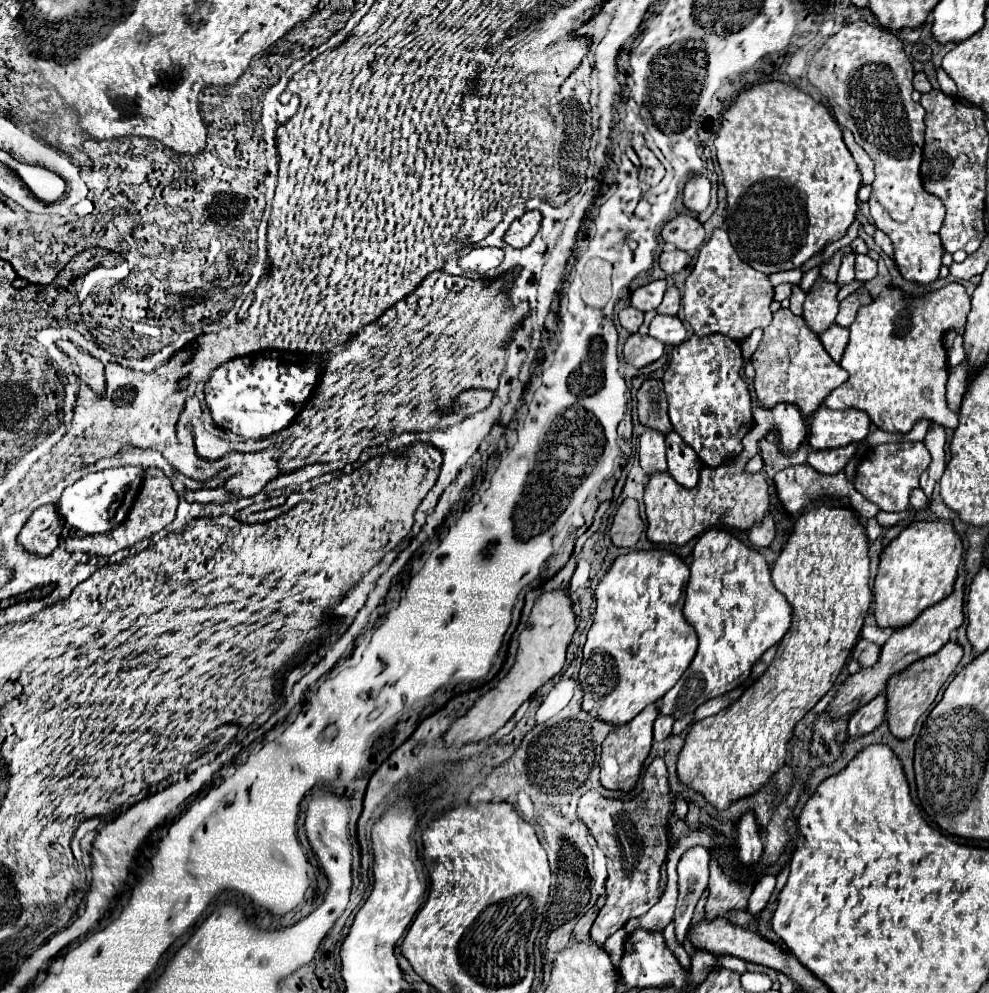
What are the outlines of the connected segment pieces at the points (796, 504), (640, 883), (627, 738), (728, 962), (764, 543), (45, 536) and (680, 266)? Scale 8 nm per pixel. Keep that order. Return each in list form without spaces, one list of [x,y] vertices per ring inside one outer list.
[[[802,464],[802,466],[788,466],[788,468],[780,470],[780,472],[774,476],[774,484],[776,484],[778,496],[780,496],[780,500],[782,500],[782,504],[784,504],[784,508],[786,508],[788,512],[800,510],[800,508],[806,506],[814,496],[830,496],[830,494],[832,494],[832,496],[838,496],[838,498],[846,498],[846,496],[848,496],[852,508],[854,508],[862,518],[874,518],[874,516],[880,512],[880,508],[878,508],[876,504],[870,504],[860,492],[856,492],[854,484],[846,478],[844,472],[838,472],[838,474],[834,474],[834,476],[822,476],[822,474],[818,474],[814,468],[808,468],[808,464]]]
[[[654,758],[644,774],[644,788],[634,800],[608,800],[598,792],[586,792],[578,804],[578,816],[588,826],[596,844],[606,854],[606,902],[600,908],[592,928],[590,938],[600,948],[610,934],[620,930],[626,920],[642,916],[660,900],[660,866],[666,860],[670,848],[668,842],[668,794],[666,766],[662,758]]]
[[[650,704],[628,724],[618,726],[614,732],[606,736],[606,740],[602,742],[602,756],[600,756],[600,784],[604,788],[630,792],[636,786],[642,764],[652,746],[652,724],[656,718],[658,718],[658,708],[656,704]]]
[[[716,956],[716,958],[718,958],[718,965],[722,968],[728,968],[740,974],[747,971],[748,963],[745,960],[734,956]]]
[[[770,514],[764,516],[762,524],[760,526],[754,526],[748,534],[750,542],[756,546],[756,548],[768,548],[774,540],[774,534],[776,534],[776,528],[774,528],[774,520]]]
[[[44,504],[34,510],[34,514],[28,518],[26,526],[22,528],[18,540],[30,550],[38,554],[48,554],[60,544],[60,532],[64,524],[58,520],[58,510],[54,504]]]
[[[664,250],[660,254],[660,268],[666,272],[666,274],[676,274],[680,270],[684,270],[690,262],[690,256],[688,252],[682,252],[682,250]]]

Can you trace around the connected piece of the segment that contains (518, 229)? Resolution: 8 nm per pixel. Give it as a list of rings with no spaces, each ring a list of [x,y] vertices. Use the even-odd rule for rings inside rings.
[[[536,210],[526,212],[522,218],[518,218],[510,224],[510,228],[504,234],[504,242],[510,244],[512,248],[528,246],[532,242],[532,236],[538,232],[540,220],[542,220],[540,212],[536,212]]]

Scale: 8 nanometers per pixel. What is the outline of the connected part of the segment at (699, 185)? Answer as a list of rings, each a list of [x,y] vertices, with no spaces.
[[[694,176],[684,186],[684,206],[702,212],[710,202],[710,180],[704,176]]]

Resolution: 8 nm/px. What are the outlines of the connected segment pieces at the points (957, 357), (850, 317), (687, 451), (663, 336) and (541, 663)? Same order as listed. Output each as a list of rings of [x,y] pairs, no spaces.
[[[956,328],[957,336],[951,348],[947,349],[947,362],[949,368],[954,368],[960,364],[965,358],[963,347],[962,328]]]
[[[860,288],[860,290],[852,292],[848,298],[844,298],[840,302],[840,312],[836,316],[836,324],[848,328],[856,318],[856,310],[860,306],[864,306],[864,304],[870,304],[870,302],[872,302],[872,296],[870,296],[870,292],[866,288]]]
[[[670,432],[666,436],[666,456],[668,472],[672,474],[672,478],[684,488],[694,488],[704,464],[702,460],[698,460],[698,456],[694,456],[694,450],[676,432]]]
[[[656,314],[650,322],[650,336],[664,342],[666,346],[676,346],[686,340],[686,328],[678,316]]]
[[[550,590],[540,594],[534,602],[528,626],[520,634],[518,656],[512,670],[496,684],[496,688],[492,688],[488,694],[476,700],[476,704],[450,726],[450,730],[446,732],[446,744],[462,746],[468,742],[488,738],[498,728],[502,728],[506,720],[514,716],[514,712],[524,700],[528,700],[544,682],[548,682],[554,674],[562,670],[564,654],[572,640],[574,630],[576,630],[576,614],[572,610],[572,598],[568,596],[568,590]]]

